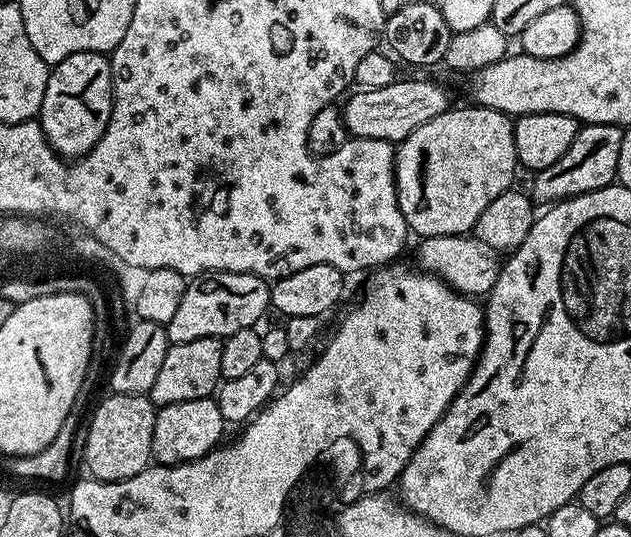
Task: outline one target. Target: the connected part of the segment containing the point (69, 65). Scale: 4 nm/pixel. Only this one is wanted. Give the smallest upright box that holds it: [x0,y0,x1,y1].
[38,53,112,159]

